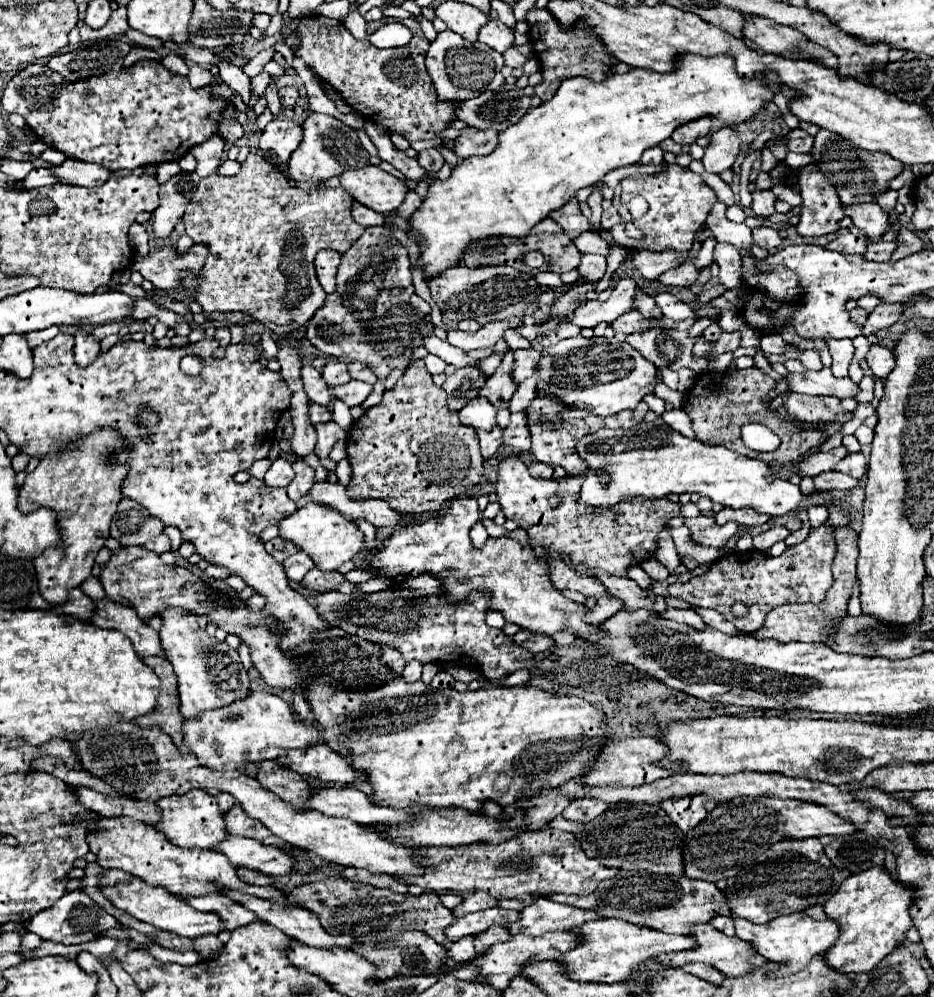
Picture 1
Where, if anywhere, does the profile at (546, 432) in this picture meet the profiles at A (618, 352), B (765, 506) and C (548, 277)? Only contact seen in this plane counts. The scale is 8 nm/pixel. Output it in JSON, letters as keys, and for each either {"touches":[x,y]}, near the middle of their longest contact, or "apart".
{"A":{"touches":[588,409]},"B":{"touches":[595,431]},"C":"apart"}

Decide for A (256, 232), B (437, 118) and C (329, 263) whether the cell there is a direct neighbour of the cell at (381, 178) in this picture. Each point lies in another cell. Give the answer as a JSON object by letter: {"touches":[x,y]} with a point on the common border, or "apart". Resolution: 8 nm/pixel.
{"A":{"touches":[347,192]},"B":"apart","C":"apart"}

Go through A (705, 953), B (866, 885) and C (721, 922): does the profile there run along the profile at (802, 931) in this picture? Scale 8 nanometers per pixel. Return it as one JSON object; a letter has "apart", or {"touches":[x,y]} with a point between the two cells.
{"A":{"touches":[752,947]},"B":{"touches":[838,934]},"C":{"touches":[733,925]}}

